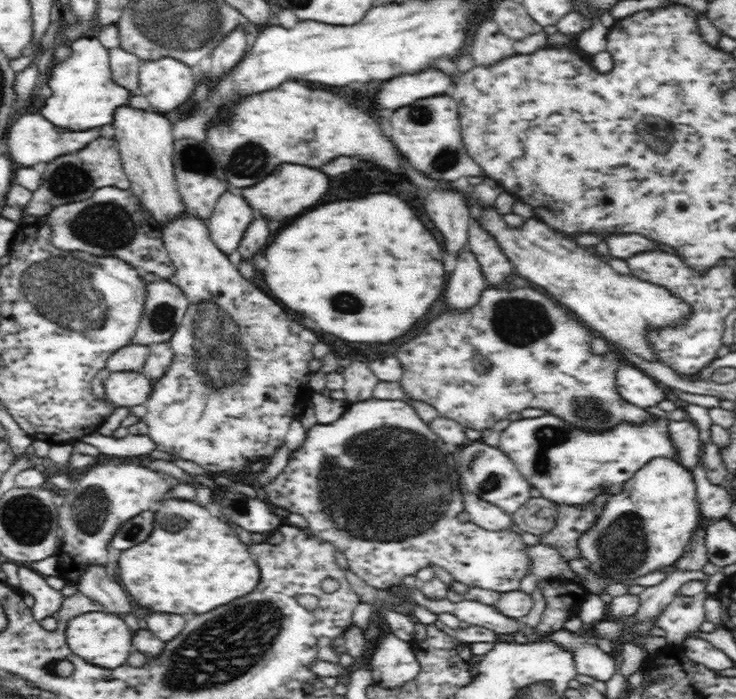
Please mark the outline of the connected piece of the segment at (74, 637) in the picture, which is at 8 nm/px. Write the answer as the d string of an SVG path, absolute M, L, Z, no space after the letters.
M86 612L71 618L65 627L65 637L68 646L74 654L97 667L112 670L122 666L128 660L133 649L132 632L126 626L126 621L116 614L104 612Z

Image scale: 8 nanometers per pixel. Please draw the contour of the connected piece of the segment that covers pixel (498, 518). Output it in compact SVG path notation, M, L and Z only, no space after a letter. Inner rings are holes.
M466 492L464 508L470 514L471 521L478 526L498 532L501 529L515 528L511 515L505 513L495 504L484 502L478 495Z

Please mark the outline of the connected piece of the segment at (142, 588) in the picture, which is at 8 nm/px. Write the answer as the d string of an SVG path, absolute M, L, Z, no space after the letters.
M182 499L162 501L160 509L153 515L153 529L146 542L130 550L122 550L117 561L120 568L117 580L140 606L150 608L152 612L204 614L246 596L256 588L261 579L260 569L226 520L212 516L206 507L196 501Z

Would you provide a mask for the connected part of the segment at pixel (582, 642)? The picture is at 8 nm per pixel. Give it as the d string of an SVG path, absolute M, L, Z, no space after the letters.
M561 628L552 634L550 640L574 652L575 667L578 673L593 676L596 680L606 682L612 678L616 666L612 654L604 652L598 645L590 643L584 635L584 629L568 632Z

